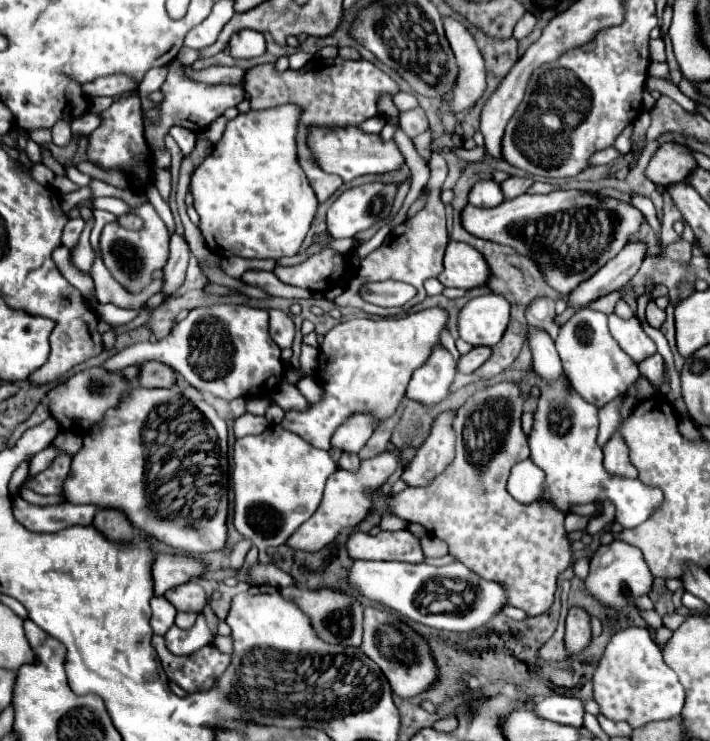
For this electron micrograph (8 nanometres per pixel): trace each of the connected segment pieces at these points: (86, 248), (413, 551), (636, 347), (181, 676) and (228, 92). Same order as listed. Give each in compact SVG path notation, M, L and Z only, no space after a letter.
M86 222L86 228L80 236L80 242L78 246L72 250L72 262L76 268L80 268L82 272L90 274L90 266L92 266L92 260L94 260L94 254L92 254L92 248L90 248L90 242L88 242L88 236L90 236L90 230L92 230L92 222Z
M410 530L380 532L376 536L364 532L352 532L346 542L350 558L362 560L400 560L400 562L424 562L420 540Z
M616 312L608 316L608 328L614 340L622 346L626 354L634 358L634 362L644 360L646 356L652 356L656 353L656 344L654 340L644 332L642 324L638 318L620 318Z
M154 636L152 646L156 648L162 668L170 682L178 684L186 692L210 690L214 682L226 672L230 666L230 656L222 654L216 646L208 644L194 654L176 656L166 648L164 636Z
M172 62L172 66L168 68L166 82L160 88L160 92L164 94L164 100L158 104L160 118L156 122L144 120L144 124L146 124L146 140L148 140L148 144L152 144L156 148L164 147L164 138L172 126L184 126L184 128L188 128L192 132L202 132L202 130L206 130L206 126L210 126L210 122L220 118L226 108L238 106L244 100L244 94L246 94L244 84L206 86L206 84L200 84L200 82L192 82L190 78L186 78L182 74L184 74L182 64Z

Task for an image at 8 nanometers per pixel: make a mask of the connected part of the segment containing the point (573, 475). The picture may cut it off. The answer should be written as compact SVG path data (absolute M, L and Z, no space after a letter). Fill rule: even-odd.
M534 368L526 370L524 380L540 390L538 408L534 412L534 426L528 436L530 458L546 472L546 500L552 500L562 512L570 504L590 504L596 500L612 500L616 506L616 522L624 528L634 528L650 518L654 508L662 502L658 488L644 486L640 480L612 476L602 466L602 450L596 446L598 408L586 402L566 382L542 382Z

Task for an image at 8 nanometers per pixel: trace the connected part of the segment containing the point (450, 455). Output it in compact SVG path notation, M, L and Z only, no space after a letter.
M448 410L434 420L434 430L430 430L430 438L426 438L426 442L418 448L414 460L402 472L402 480L408 486L426 486L454 460L454 414L456 410Z

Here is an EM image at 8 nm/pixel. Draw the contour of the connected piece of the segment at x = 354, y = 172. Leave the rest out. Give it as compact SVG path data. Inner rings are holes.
M356 126L312 130L308 138L308 146L314 152L314 158L320 164L320 168L330 174L342 176L344 182L350 182L362 174L384 174L384 172L396 170L404 160L394 140L384 142L378 134L366 134Z

